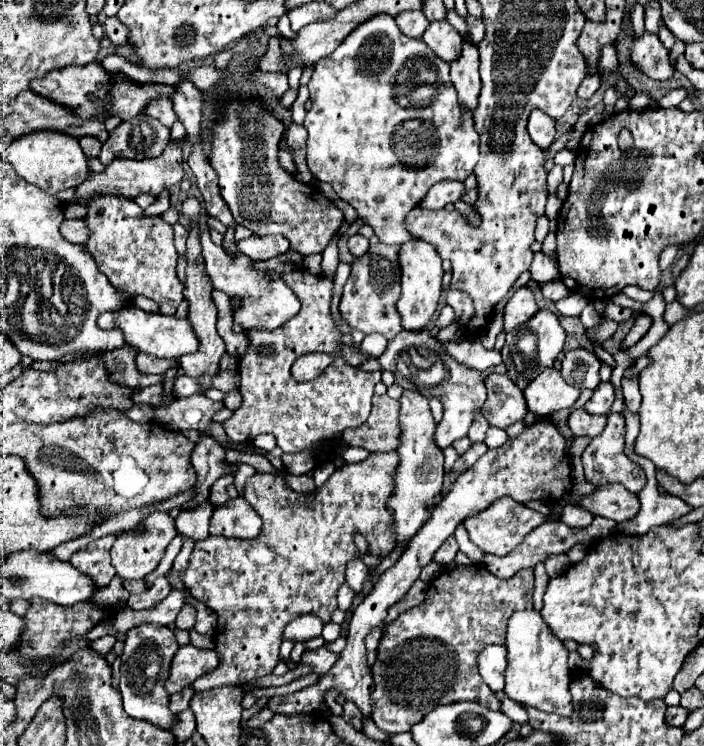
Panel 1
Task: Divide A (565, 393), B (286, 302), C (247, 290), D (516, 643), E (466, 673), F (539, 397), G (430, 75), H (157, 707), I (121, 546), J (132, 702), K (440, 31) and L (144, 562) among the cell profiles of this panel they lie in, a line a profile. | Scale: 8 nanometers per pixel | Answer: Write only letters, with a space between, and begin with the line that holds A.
A F
B C
D
E
G
H J
I L
K

